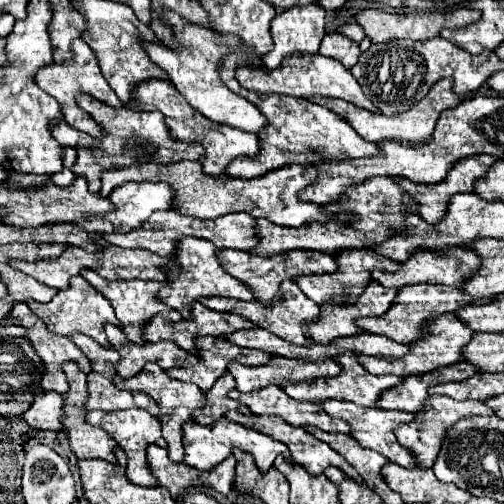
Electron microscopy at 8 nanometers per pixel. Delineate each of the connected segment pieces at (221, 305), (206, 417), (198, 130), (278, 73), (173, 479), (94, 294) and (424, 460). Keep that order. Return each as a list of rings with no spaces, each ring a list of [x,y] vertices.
[[[294,281],[282,283],[282,299],[274,305],[262,305],[262,303],[240,301],[240,299],[218,299],[218,297],[200,299],[200,303],[206,303],[206,307],[216,309],[216,311],[230,311],[230,313],[242,315],[244,319],[250,319],[258,327],[262,327],[262,329],[266,329],[266,331],[290,341],[290,343],[296,343],[296,345],[310,345],[312,343],[312,339],[304,333],[304,327],[306,327],[306,323],[312,323],[320,317],[320,305],[314,303],[312,299],[308,299]]]
[[[230,373],[222,375],[222,377],[214,383],[212,391],[206,393],[206,407],[194,413],[196,423],[200,423],[200,425],[210,425],[210,423],[214,423],[216,419],[224,417],[224,413],[230,411],[230,409],[236,409],[238,413],[242,413],[242,415],[246,415],[246,417],[248,417],[248,415],[254,417],[254,413],[252,413],[246,405],[242,405],[242,403],[238,403],[238,401],[234,401],[234,399],[228,397],[228,391],[232,391],[234,387],[236,387],[234,377],[232,377]]]
[[[150,79],[150,81],[140,83],[134,91],[132,109],[160,111],[166,117],[166,125],[168,125],[168,129],[170,129],[170,133],[176,141],[198,141],[198,143],[202,143],[206,147],[206,157],[202,159],[202,167],[208,175],[214,175],[216,179],[232,179],[230,175],[226,175],[226,167],[236,157],[250,157],[252,159],[260,151],[260,137],[256,133],[244,133],[244,131],[234,129],[234,127],[218,125],[218,123],[206,119],[204,115],[198,115],[198,111],[194,111],[194,107],[190,107],[186,103],[186,99],[182,99],[182,95],[178,95],[178,89],[174,89],[174,85],[168,83],[168,81]]]
[[[294,55],[294,57],[288,57],[282,63],[282,67],[278,67],[274,71],[260,71],[260,69],[252,69],[252,67],[244,65],[244,67],[238,67],[236,79],[244,89],[256,91],[256,93],[278,93],[278,95],[298,97],[298,99],[308,99],[314,95],[336,97],[336,99],[350,101],[356,107],[378,113],[374,103],[362,93],[362,87],[352,77],[352,73],[342,63],[338,63],[330,57],[324,57],[324,55]]]
[[[158,445],[148,447],[148,463],[152,473],[158,477],[160,485],[170,491],[170,495],[176,499],[184,489],[196,487],[200,481],[200,471],[194,467],[188,467],[184,463],[172,463],[166,449]]]
[[[72,277],[70,279],[70,287],[58,291],[58,295],[48,301],[48,303],[36,303],[36,301],[28,301],[26,303],[30,307],[30,311],[34,311],[46,325],[50,331],[58,333],[58,335],[74,335],[74,333],[82,333],[92,337],[94,341],[98,341],[102,347],[110,347],[106,335],[104,335],[104,323],[118,323],[118,317],[114,315],[114,309],[110,307],[110,301],[96,291],[94,287],[90,287],[90,283],[86,283],[84,277]]]
[[[432,395],[428,399],[426,407],[422,411],[418,411],[416,419],[412,423],[408,423],[408,425],[398,427],[394,433],[396,433],[398,441],[416,455],[420,467],[432,467],[434,459],[438,457],[438,451],[442,447],[442,439],[446,437],[448,427],[454,425],[454,423],[458,423],[458,419],[474,417],[474,415],[494,415],[494,411],[490,411],[490,407],[486,407],[484,401],[454,401],[450,397]]]

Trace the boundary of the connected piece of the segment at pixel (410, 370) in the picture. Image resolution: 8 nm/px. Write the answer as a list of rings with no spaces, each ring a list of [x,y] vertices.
[[[438,315],[438,317],[432,317],[432,323],[428,329],[430,329],[428,335],[420,339],[418,343],[412,343],[410,351],[400,359],[376,359],[376,357],[360,355],[360,353],[358,353],[358,359],[374,375],[400,375],[400,377],[426,375],[440,367],[448,367],[448,365],[464,361],[464,347],[470,343],[474,335],[474,331],[466,327],[466,323],[462,323],[456,315]]]

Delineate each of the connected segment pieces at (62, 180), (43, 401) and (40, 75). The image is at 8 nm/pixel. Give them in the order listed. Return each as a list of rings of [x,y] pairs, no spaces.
[[[64,169],[58,175],[52,175],[52,183],[58,185],[58,187],[68,187],[70,183],[74,183],[74,179],[76,177],[74,177],[74,173],[70,169]]]
[[[44,391],[34,397],[32,407],[22,415],[30,427],[64,431],[64,399],[54,391]]]
[[[76,39],[72,43],[72,49],[74,49],[74,59],[68,61],[68,63],[62,63],[62,65],[48,65],[48,67],[42,67],[38,73],[36,73],[36,83],[40,89],[44,89],[48,95],[52,95],[60,107],[62,107],[62,115],[66,119],[68,125],[72,125],[74,129],[82,131],[82,133],[88,133],[92,137],[102,137],[102,125],[98,125],[90,115],[86,115],[80,107],[78,107],[78,101],[76,101],[76,95],[78,93],[86,93],[86,95],[92,95],[94,99],[98,101],[104,101],[112,107],[124,107],[124,103],[116,97],[116,93],[112,91],[112,87],[108,85],[108,81],[102,77],[102,71],[100,71],[100,65],[98,65],[98,59],[96,59],[96,53],[84,43],[84,39]]]

